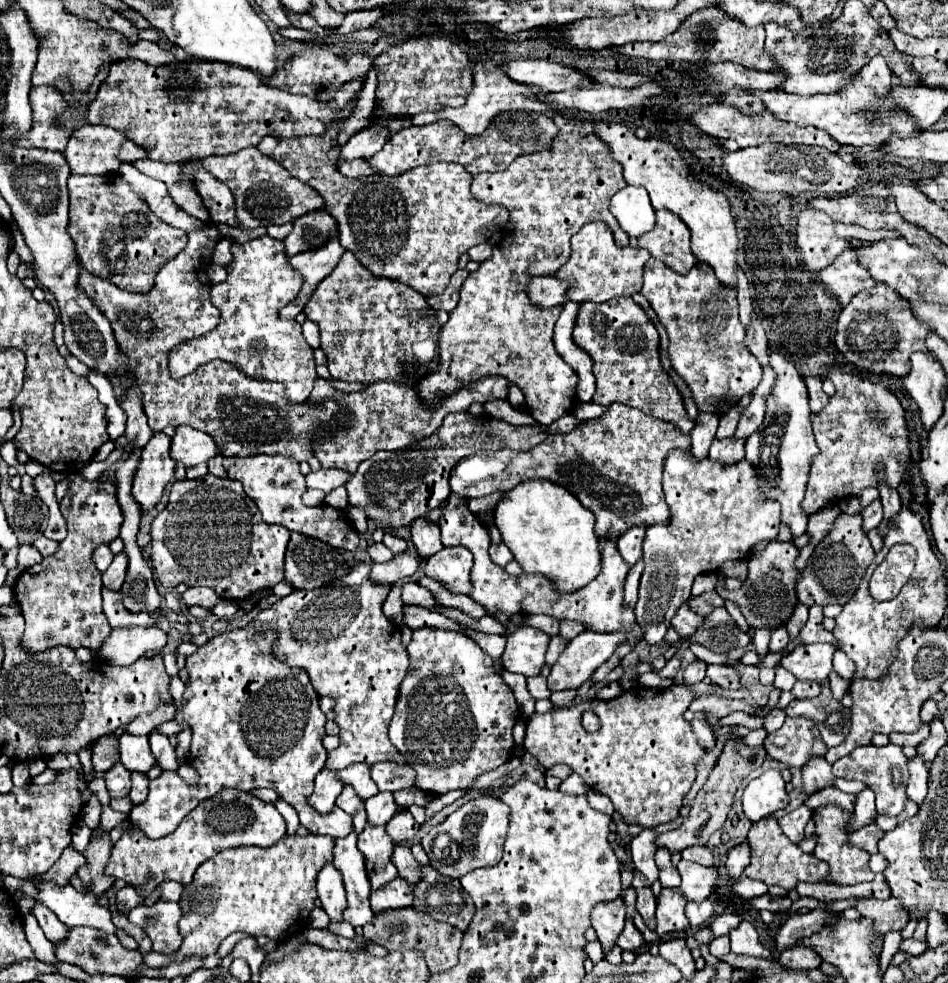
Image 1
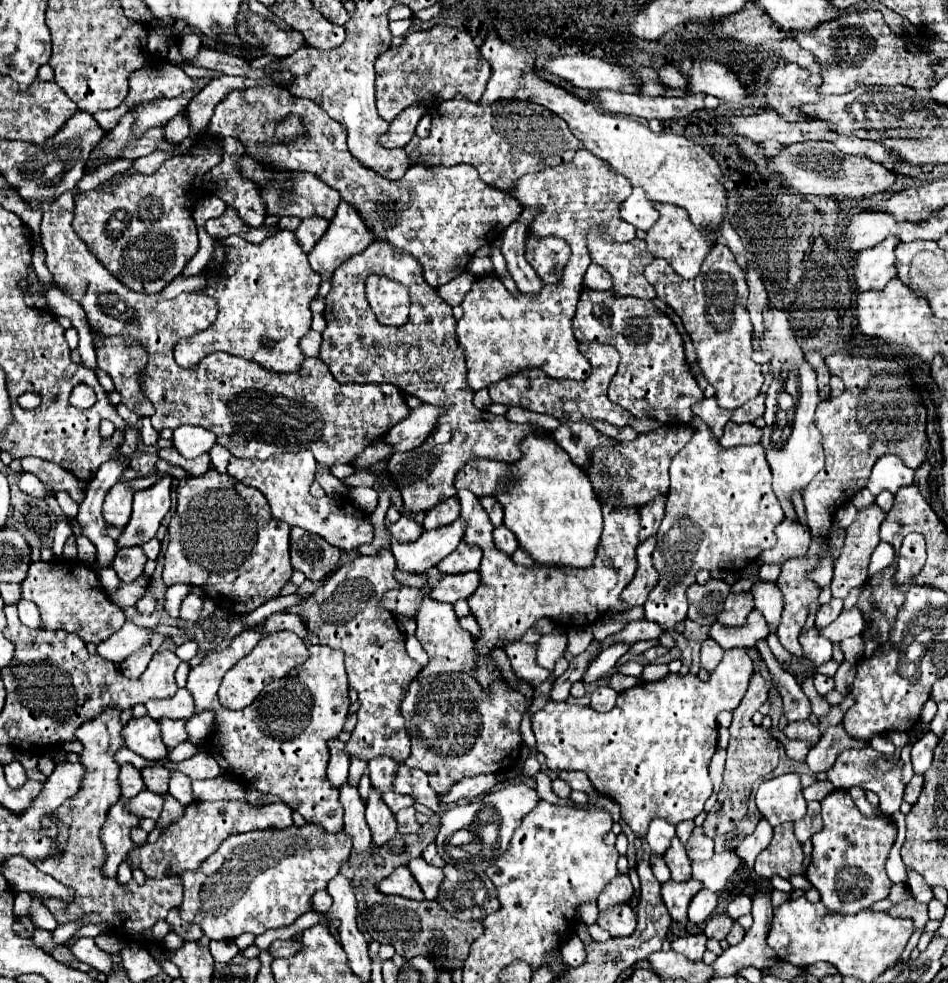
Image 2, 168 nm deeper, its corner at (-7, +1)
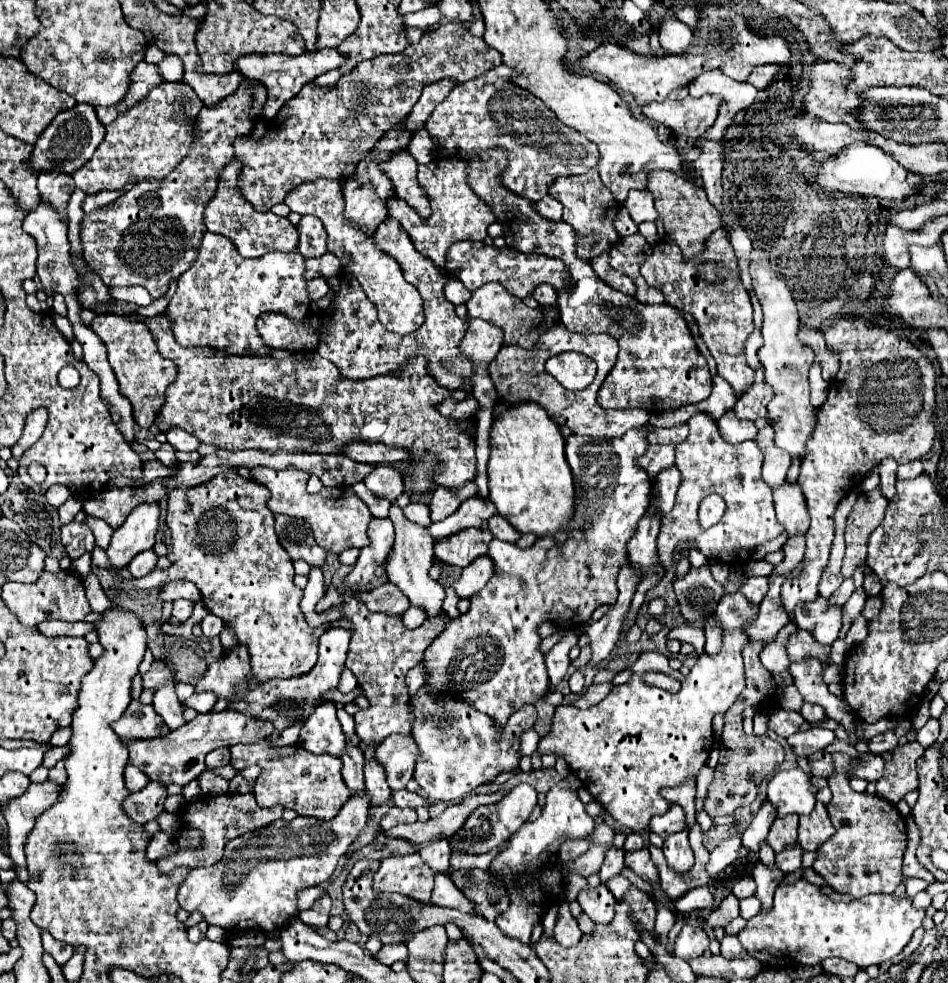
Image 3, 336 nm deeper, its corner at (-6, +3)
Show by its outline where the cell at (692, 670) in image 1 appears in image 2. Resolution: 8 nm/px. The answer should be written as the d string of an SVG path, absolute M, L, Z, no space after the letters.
M705 639L701 647L701 669L711 673L719 665L721 657L723 657L723 649L717 643L713 643L713 639Z

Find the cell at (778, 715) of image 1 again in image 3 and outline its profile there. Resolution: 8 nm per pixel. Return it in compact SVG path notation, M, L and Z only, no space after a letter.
M804 703L802 709L800 709L802 717L808 721L808 723L820 723L826 719L826 713L824 713L824 707L820 705L814 705L814 703Z

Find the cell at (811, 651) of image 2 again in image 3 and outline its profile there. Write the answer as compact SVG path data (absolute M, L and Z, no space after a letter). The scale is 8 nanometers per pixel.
M822 595L808 605L796 605L794 621L799 629L812 633L822 645L832 645L838 637L842 621L840 621L840 607L834 607Z

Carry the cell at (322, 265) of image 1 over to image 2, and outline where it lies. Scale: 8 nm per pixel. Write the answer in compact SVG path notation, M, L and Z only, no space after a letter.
M341 201L341 205L337 207L335 217L331 219L331 225L329 225L327 233L321 237L321 241L317 243L317 247L313 247L313 251L307 255L311 267L313 267L319 275L323 275L323 281L321 281L321 289L319 289L319 293L317 293L317 299L325 299L325 295L329 293L329 289L331 289L331 275L333 275L333 271L337 269L337 265L341 265L343 261L347 261L351 255L361 253L361 251L367 249L371 243L373 243L373 235L369 233L367 225L365 225L363 219L361 219L361 215L357 215L357 211L355 211L351 205L347 205L345 201Z

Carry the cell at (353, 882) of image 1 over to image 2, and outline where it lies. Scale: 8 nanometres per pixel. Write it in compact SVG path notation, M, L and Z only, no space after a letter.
M345 783L339 791L341 791L339 799L345 809L343 831L349 835L351 843L353 843L351 851L355 855L361 855L361 853L369 851L369 847L371 847L371 831L365 821L365 805L357 793L357 787L351 787L349 783Z

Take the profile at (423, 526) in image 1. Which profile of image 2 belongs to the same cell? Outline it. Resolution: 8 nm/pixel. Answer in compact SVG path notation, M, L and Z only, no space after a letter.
M451 497L443 503L439 503L437 507L433 507L431 511L427 511L425 521L423 521L423 529L435 529L435 527L445 527L449 523L453 523L459 517L459 503L457 497Z

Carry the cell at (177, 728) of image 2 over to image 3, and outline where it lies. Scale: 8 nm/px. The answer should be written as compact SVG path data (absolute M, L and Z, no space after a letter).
M174 681L168 685L160 685L160 689L154 691L154 703L152 703L156 713L166 721L166 725L170 729L178 729L186 723L182 717L182 707L180 707L180 701L176 697L174 685L176 685Z

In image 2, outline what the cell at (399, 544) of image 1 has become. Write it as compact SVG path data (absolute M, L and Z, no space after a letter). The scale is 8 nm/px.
M401 515L401 519L399 519L397 523L393 523L393 525L389 527L389 531L393 533L393 537L395 537L399 543L401 543L401 541L407 543L407 541L415 541L415 539L423 533L423 527L417 525L413 519Z

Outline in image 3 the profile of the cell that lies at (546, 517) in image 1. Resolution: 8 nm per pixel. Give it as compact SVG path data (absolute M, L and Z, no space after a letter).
M520 401L508 407L504 413L494 415L490 427L490 461L488 461L488 479L490 479L490 499L498 507L498 513L508 519L520 533L534 533L536 537L552 535L558 543L564 543L566 533L560 525L568 523L574 515L574 481L572 471L564 455L564 437L556 421L532 401Z

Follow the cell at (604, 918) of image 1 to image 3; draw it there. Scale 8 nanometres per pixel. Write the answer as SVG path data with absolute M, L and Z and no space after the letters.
M614 845L608 847L608 853L604 857L604 865L600 867L602 883L606 883L610 877L618 875L624 869L624 849L618 849Z

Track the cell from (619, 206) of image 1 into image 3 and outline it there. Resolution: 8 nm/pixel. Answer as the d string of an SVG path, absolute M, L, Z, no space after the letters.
M648 189L644 191L630 191L624 207L630 211L630 217L636 223L644 223L644 221L656 221L658 213L654 209L654 197Z

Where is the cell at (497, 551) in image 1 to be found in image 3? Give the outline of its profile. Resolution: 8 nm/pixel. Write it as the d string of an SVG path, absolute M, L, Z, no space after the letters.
M494 515L488 521L488 527L490 527L490 531L494 533L496 539L502 539L502 541L508 541L508 543L516 543L522 535L518 529L512 529L512 525L508 525L508 521L504 521L500 515Z

